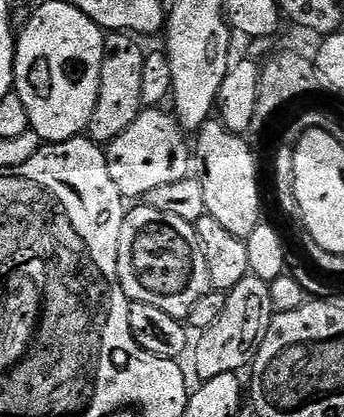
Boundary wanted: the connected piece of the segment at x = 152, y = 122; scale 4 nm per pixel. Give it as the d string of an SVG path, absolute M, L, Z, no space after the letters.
M148 107L141 110L140 115L134 121L134 125L130 125L130 129L126 129L126 133L118 133L118 137L114 137L114 141L106 144L110 177L113 179L114 185L118 185L118 193L124 196L125 200L143 200L152 190L159 189L162 185L174 185L174 181L182 181L189 178L190 171L188 171L188 166L191 163L193 166L194 163L189 136L184 128L181 127L175 114L171 110L164 110L160 107Z

